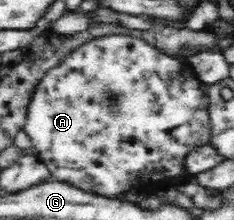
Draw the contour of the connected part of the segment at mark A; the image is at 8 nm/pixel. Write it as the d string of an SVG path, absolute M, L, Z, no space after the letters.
M128 34L105 35L94 40L87 41L72 51L70 55L65 56L56 66L52 66L38 84L34 87L32 99L28 103L28 113L26 113L26 125L23 127L25 133L30 137L35 154L40 161L46 164L50 171L48 182L66 182L74 187L79 187L85 192L98 194L108 198L118 198L122 193L130 191L131 187L140 187L144 185L146 179L160 179L161 177L184 177L183 171L184 157L188 155L190 149L196 145L202 145L210 141L210 126L208 118L208 95L202 92L201 84L198 79L190 77L190 83L180 83L180 89L174 89L174 83L178 81L182 73L182 65L176 61L172 55L168 55L152 44L143 39L130 37Z

